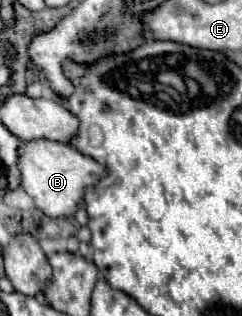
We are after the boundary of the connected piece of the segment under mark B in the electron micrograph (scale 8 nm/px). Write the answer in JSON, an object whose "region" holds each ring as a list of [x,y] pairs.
{"region":[[[43,138],[21,142],[17,166],[21,172],[21,188],[35,200],[35,206],[51,218],[73,216],[83,200],[81,194],[85,194],[85,186],[93,186],[93,182],[105,174],[105,166],[93,162],[93,158],[85,158],[85,154],[77,154],[73,146]]]}

